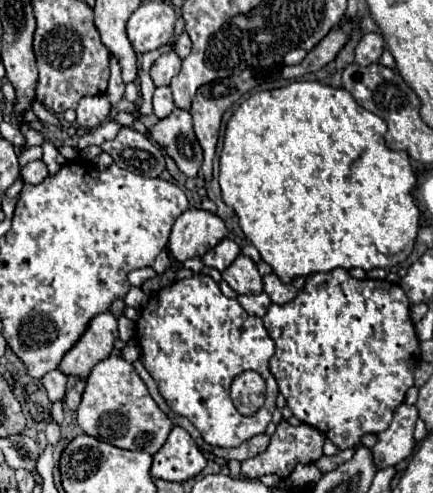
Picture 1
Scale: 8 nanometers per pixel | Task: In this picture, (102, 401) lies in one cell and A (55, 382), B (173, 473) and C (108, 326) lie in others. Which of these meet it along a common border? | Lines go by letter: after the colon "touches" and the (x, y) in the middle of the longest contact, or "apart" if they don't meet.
A: apart
B: touches (164, 442)
C: touches (98, 362)

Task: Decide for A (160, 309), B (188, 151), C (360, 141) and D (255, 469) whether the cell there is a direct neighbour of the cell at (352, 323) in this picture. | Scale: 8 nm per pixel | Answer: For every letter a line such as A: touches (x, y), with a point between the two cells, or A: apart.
A: touches (272, 355)
B: apart
C: touches (325, 271)
D: touches (315, 428)

